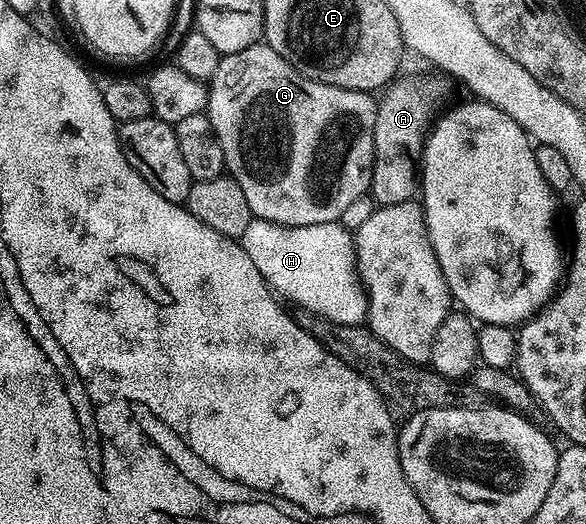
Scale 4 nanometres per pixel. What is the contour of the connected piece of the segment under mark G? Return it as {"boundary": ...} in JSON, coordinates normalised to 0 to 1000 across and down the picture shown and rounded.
{"boundary":[[[449,78],[427,86],[427,94],[413,94],[406,101],[392,101],[381,107],[358,153],[355,166],[355,200],[352,218],[372,269],[379,277],[382,315],[387,332],[406,353],[413,353],[413,368],[420,374],[420,391],[427,391],[432,412],[454,422],[468,422],[474,429],[495,429],[497,433],[520,433],[522,429],[549,429],[551,426],[572,426],[584,414],[590,397],[608,378],[630,370],[635,355],[635,309],[638,307],[638,231],[642,229],[643,191],[625,174],[599,174],[597,170],[577,170],[570,162],[544,158],[526,151],[495,116],[488,116],[461,86]]]}

